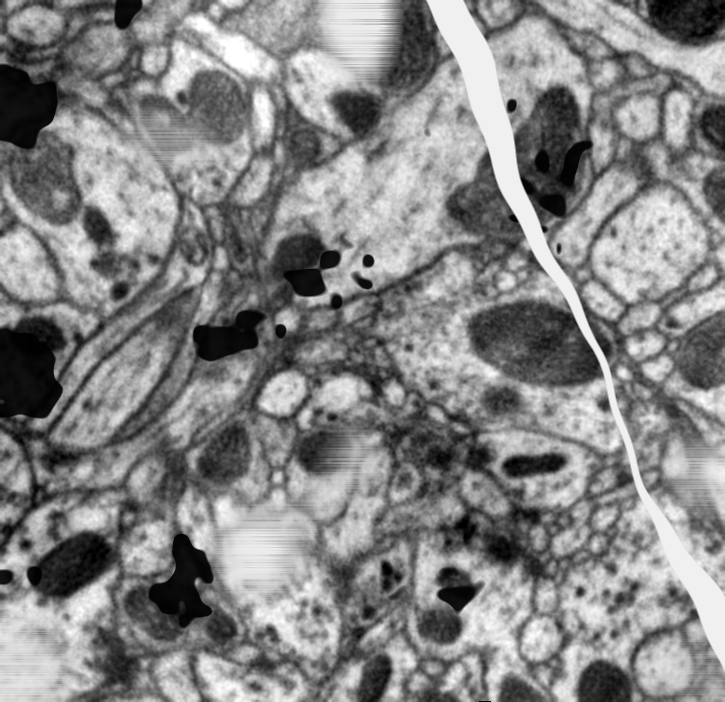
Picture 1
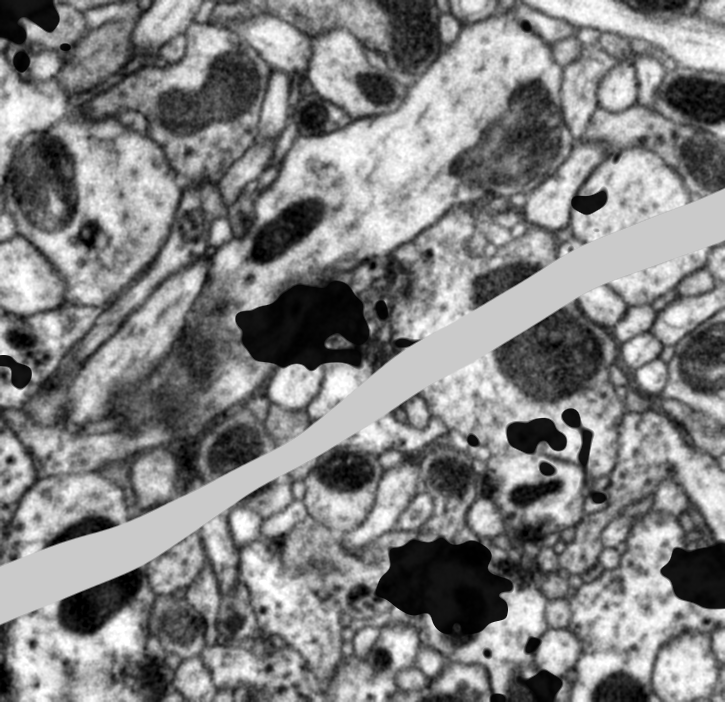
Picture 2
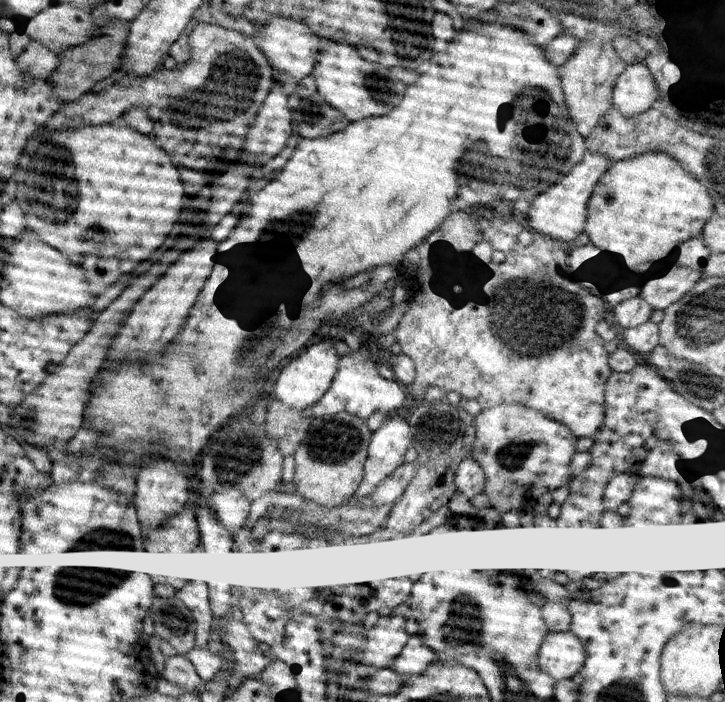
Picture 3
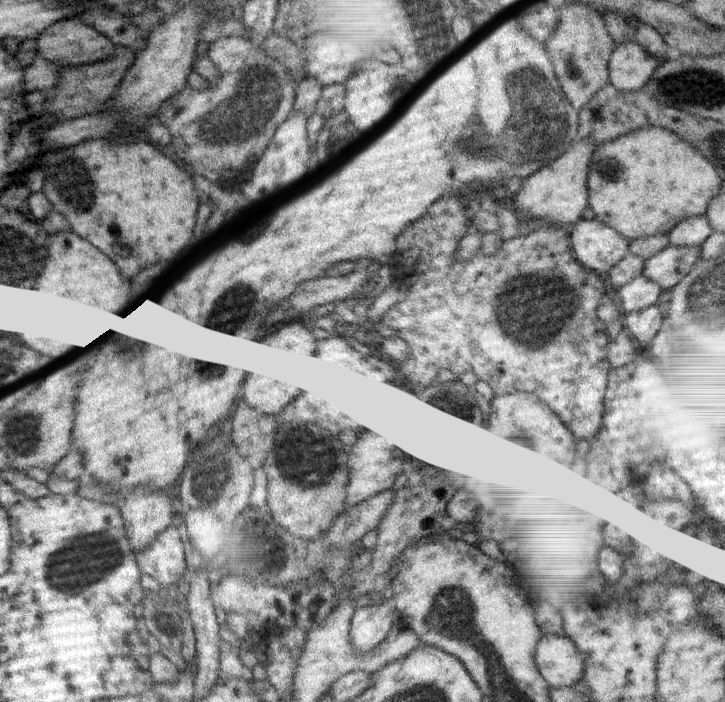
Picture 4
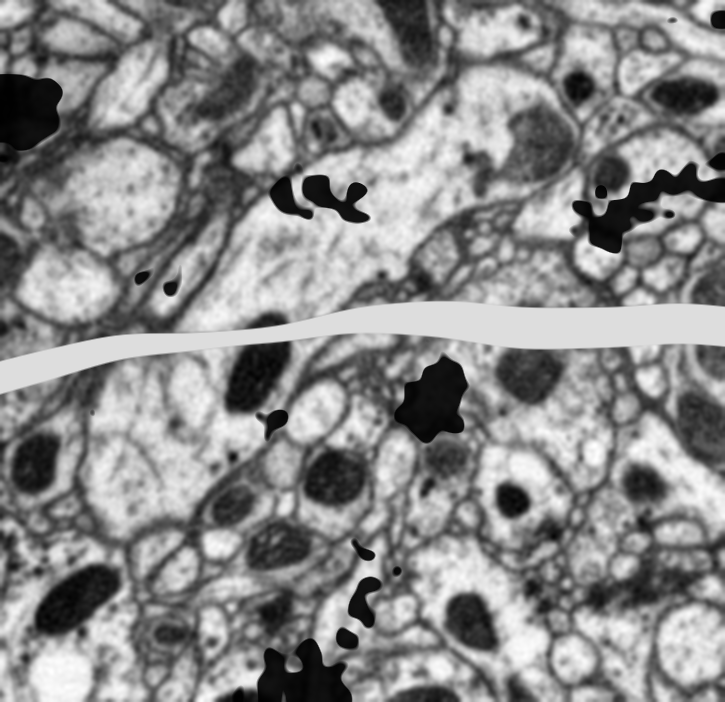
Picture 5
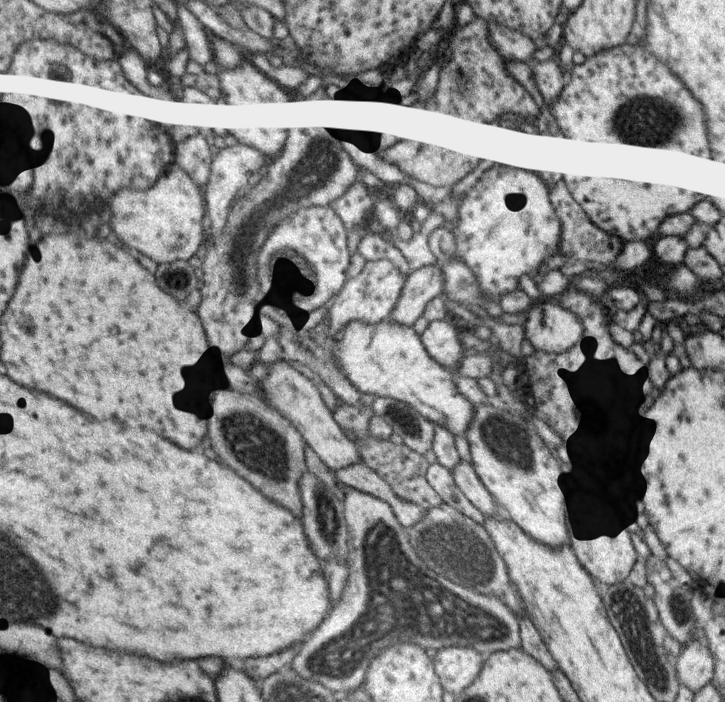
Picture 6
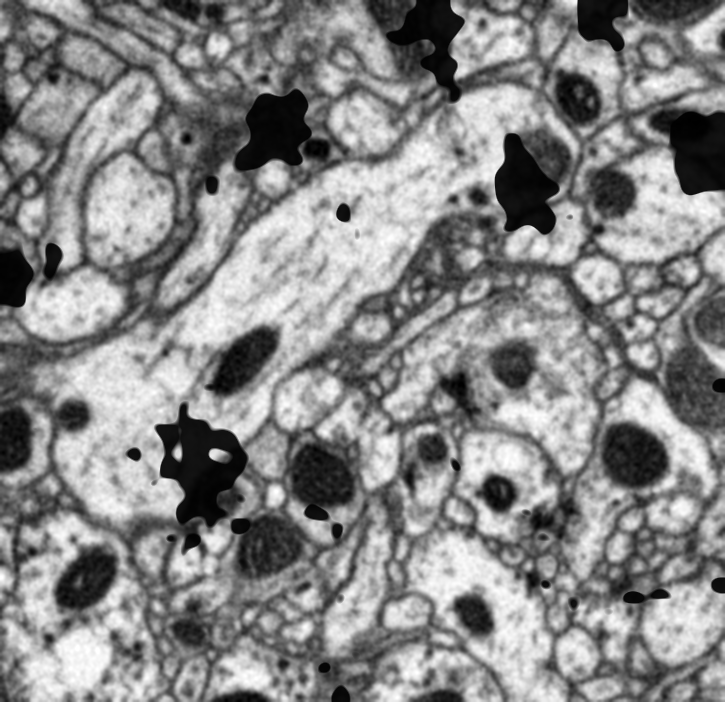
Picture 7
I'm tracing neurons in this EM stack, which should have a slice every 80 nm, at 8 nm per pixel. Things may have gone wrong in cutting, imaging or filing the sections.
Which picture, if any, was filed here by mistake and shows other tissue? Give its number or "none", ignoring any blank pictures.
6

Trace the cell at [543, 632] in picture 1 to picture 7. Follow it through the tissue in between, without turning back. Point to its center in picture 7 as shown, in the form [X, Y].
[577, 655]

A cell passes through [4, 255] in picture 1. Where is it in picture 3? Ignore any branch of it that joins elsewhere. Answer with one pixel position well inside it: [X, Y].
[39, 281]

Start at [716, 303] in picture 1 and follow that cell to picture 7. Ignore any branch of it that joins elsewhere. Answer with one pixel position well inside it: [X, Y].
[659, 304]

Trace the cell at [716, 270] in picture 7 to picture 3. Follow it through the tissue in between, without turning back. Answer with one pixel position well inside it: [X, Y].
[721, 235]

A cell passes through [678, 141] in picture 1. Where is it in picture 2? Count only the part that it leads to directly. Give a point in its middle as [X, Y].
[650, 73]

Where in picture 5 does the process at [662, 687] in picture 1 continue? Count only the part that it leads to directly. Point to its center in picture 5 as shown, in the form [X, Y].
[694, 638]

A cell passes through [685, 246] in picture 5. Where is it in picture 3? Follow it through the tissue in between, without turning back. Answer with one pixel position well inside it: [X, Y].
[690, 255]

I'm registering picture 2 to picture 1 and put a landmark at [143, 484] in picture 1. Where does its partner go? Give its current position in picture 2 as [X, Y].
[149, 469]

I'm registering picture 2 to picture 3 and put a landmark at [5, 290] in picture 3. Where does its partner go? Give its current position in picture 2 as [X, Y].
[0, 294]

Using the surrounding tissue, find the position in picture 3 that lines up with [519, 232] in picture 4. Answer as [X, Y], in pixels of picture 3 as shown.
[520, 250]

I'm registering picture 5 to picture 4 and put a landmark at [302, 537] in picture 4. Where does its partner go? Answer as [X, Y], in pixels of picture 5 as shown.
[328, 534]

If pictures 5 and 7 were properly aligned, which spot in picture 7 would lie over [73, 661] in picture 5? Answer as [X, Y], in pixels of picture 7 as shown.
[97, 642]

